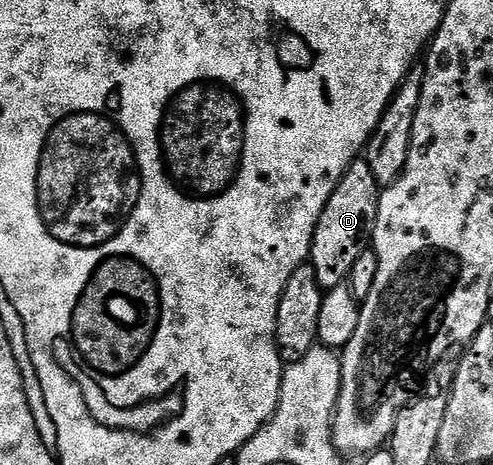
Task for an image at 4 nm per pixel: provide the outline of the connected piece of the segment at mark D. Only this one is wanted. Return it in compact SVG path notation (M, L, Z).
M356 159L345 171L341 183L337 183L333 195L329 195L329 203L325 211L321 211L321 219L313 235L309 258L313 271L317 271L317 283L324 291L344 284L351 276L353 263L357 263L372 244L380 192L381 187L377 179L373 179L373 171L369 171L366 160Z

